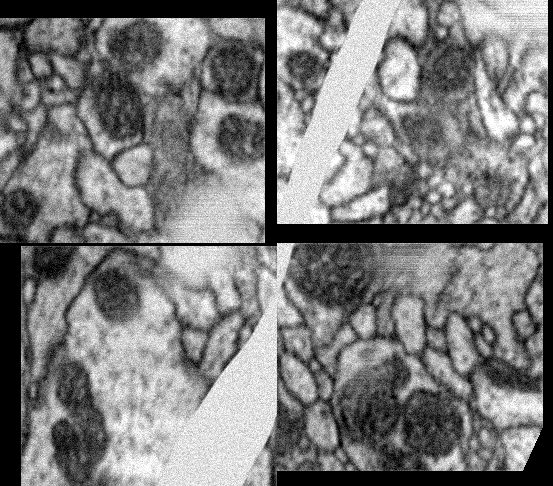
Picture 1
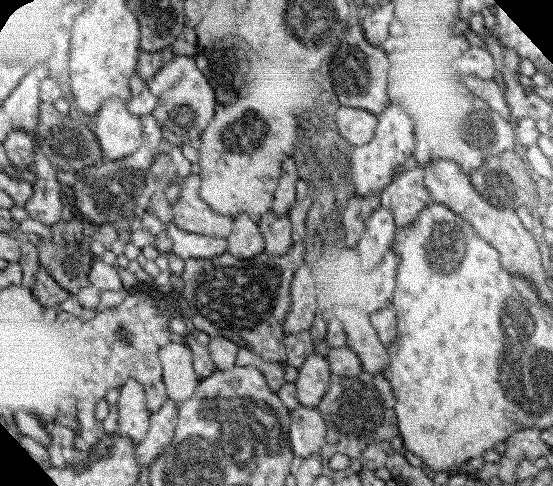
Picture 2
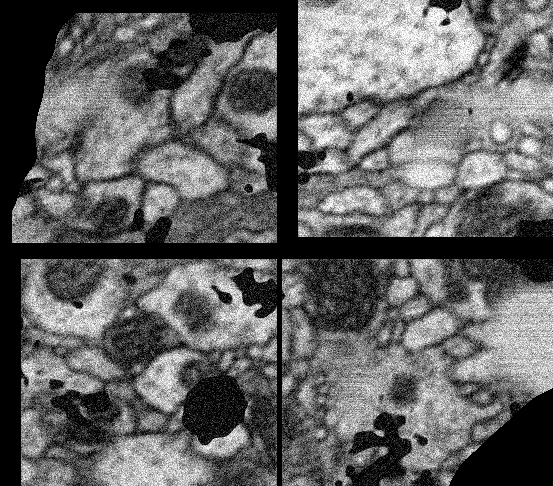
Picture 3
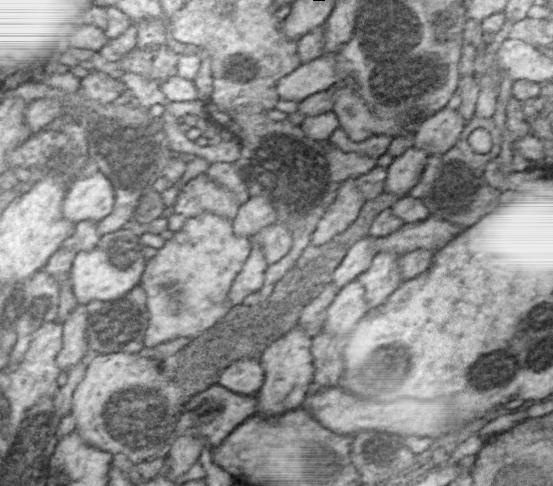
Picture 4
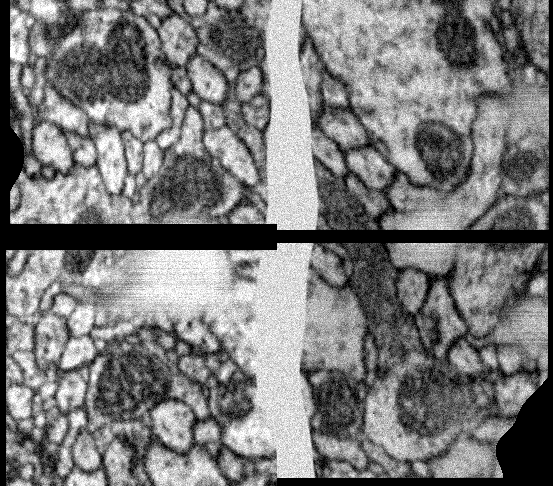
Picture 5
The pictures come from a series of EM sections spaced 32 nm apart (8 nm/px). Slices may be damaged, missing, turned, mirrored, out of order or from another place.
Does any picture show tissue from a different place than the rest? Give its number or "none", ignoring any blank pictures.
none

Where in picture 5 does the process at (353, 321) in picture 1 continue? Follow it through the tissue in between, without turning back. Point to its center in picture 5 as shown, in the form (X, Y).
(153, 159)

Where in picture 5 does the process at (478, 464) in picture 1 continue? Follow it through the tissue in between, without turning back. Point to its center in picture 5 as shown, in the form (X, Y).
(40, 44)

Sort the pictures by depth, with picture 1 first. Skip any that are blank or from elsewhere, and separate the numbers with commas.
1, 2, 3, 4, 5

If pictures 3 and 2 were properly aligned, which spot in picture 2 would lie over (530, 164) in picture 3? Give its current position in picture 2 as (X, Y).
(301, 485)

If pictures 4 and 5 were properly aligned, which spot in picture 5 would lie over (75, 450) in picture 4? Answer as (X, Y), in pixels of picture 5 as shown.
(451, 468)

